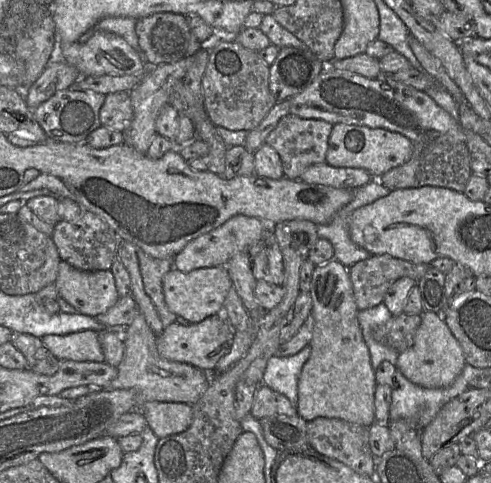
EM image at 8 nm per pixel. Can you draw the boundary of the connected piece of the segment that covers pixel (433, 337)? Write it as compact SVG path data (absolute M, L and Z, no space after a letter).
M423 311L421 317L422 321L414 335L413 344L399 354L395 367L409 381L421 387L447 387L459 376L466 364L463 350L442 314Z

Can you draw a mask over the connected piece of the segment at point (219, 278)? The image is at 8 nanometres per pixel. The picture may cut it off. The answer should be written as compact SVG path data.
M225 266L203 267L190 272L182 272L173 267L164 275L162 285L168 308L190 323L198 323L210 316L222 314L233 282Z

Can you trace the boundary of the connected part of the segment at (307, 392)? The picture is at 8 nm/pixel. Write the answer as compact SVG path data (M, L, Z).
M334 259L316 266L312 275L310 296L314 329L309 344L311 354L298 381L297 413L307 422L318 417L337 418L369 428L375 422L374 393L377 383L369 348L358 321L359 310L347 268Z

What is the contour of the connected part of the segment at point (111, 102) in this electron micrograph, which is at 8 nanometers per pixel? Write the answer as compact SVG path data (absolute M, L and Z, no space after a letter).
M116 92L106 95L100 109L101 126L124 131L133 119L133 107L128 92Z

